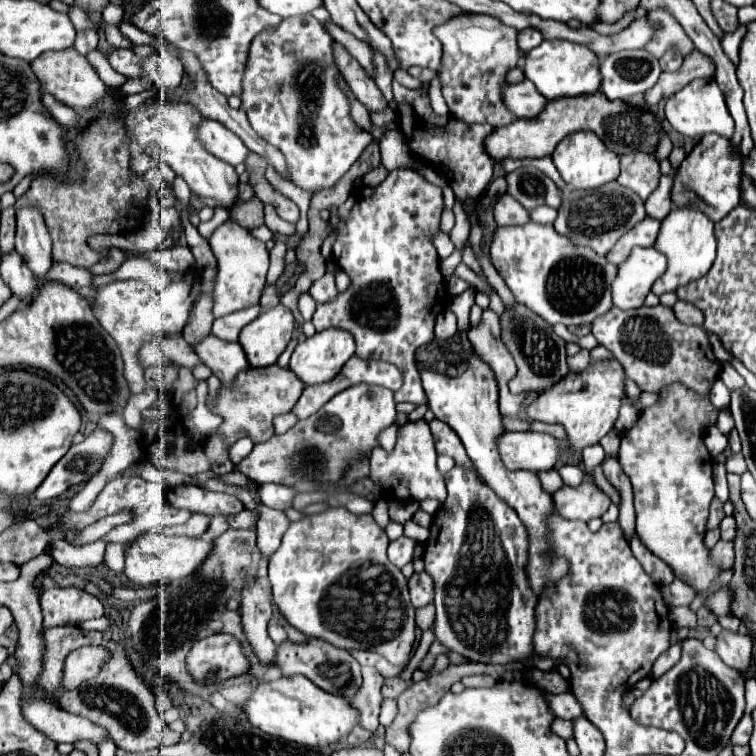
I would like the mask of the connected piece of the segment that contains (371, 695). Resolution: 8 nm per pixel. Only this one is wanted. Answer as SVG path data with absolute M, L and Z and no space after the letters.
M362 667L362 679L364 683L354 695L352 705L360 711L360 727L374 733L378 729L378 715L380 715L380 707L384 699L382 697L384 677L378 675L374 667Z

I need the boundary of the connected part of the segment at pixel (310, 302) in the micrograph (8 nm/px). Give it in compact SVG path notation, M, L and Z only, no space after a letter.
M302 293L302 295L300 295L300 299L298 299L298 309L300 309L304 321L310 321L310 319L312 319L314 309L316 309L316 301L312 299L310 293Z

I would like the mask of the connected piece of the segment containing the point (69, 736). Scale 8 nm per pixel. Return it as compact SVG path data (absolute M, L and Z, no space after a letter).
M26 691L22 699L22 711L24 717L40 729L44 735L54 739L56 743L76 743L80 739L88 739L92 743L100 743L104 737L108 737L106 729L92 725L92 721L66 713L58 705L48 703L42 699L36 691Z

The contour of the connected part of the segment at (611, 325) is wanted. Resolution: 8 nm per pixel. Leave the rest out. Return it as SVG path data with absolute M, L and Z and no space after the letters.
M642 305L630 311L612 307L610 313L604 313L592 323L592 335L600 345L612 351L626 375L634 379L642 391L658 393L664 385L680 381L698 393L708 393L720 375L720 363L712 353L708 333L700 327L680 323L674 311L664 305Z

